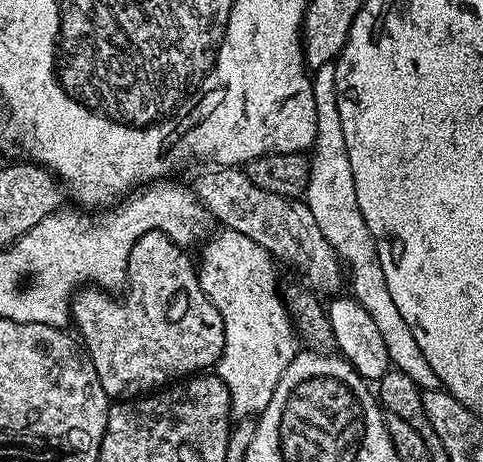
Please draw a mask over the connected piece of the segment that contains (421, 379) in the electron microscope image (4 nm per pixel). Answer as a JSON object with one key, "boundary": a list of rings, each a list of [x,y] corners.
{"boundary":[[[334,64],[322,65],[314,70],[311,86],[317,107],[317,135],[309,153],[311,174],[305,194],[309,211],[313,211],[313,219],[317,219],[317,227],[321,227],[325,239],[329,239],[340,261],[349,270],[349,289],[350,285],[352,289],[350,292],[356,301],[362,303],[365,311],[373,315],[373,323],[377,323],[377,328],[381,330],[381,335],[385,339],[385,347],[389,351],[392,366],[409,375],[409,379],[413,379],[413,383],[417,383],[420,389],[438,389],[440,384],[437,374],[433,371],[433,367],[429,367],[425,355],[421,355],[421,347],[417,347],[417,339],[413,339],[413,331],[409,331],[409,323],[405,323],[401,311],[397,311],[397,303],[393,303],[393,295],[389,295],[389,283],[385,283],[385,271],[381,271],[381,263],[375,250],[375,240],[365,223],[365,215],[361,215],[361,207],[357,207],[357,187],[353,187],[353,167],[349,167],[349,151],[345,151],[345,131],[341,131],[341,115],[337,115]]]}

